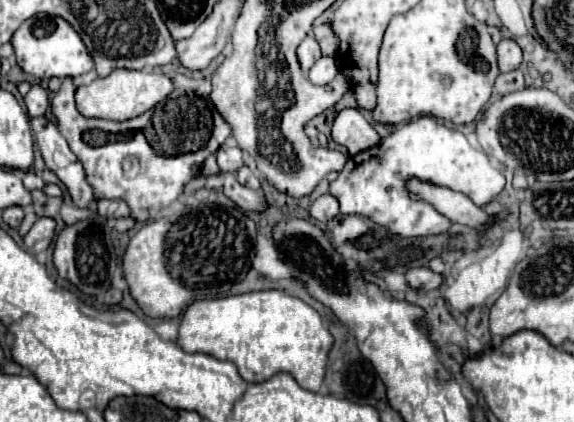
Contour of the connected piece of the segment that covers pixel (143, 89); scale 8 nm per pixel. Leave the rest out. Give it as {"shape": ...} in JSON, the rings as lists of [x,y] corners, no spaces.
{"shape":[[[113,70],[107,78],[97,78],[89,86],[79,86],[75,100],[77,108],[87,118],[105,118],[105,120],[131,120],[157,104],[161,104],[173,92],[173,82],[161,72],[145,70]]]}

